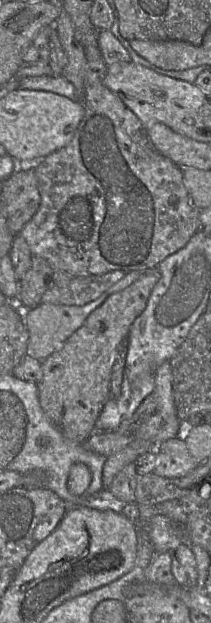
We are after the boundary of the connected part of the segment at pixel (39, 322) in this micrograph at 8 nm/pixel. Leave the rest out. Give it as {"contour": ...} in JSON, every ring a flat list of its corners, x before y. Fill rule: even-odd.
{"contour":[[130,271,126,273,97,299,82,306,41,303,32,309,24,310,24,320,28,332,27,354,38,361,44,361,64,345,66,340,84,323,89,314,99,307,107,297,131,285,141,276,142,272]]}

